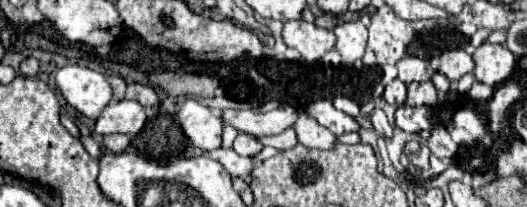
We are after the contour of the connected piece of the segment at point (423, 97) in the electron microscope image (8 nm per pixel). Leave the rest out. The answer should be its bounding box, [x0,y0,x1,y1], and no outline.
[407,82,437,106]

